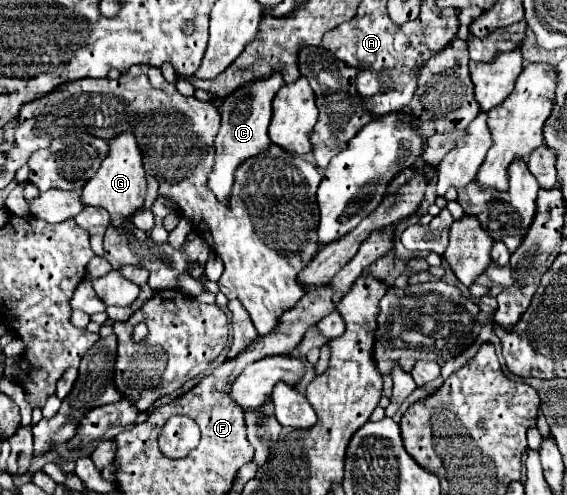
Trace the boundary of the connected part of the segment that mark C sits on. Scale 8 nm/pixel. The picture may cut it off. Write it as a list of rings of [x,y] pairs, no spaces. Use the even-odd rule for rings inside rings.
[[[275,73],[273,77],[269,77],[269,81],[255,81],[253,85],[245,85],[245,89],[237,89],[237,93],[233,93],[233,97],[225,97],[225,101],[219,107],[221,129],[215,137],[215,165],[209,173],[207,183],[217,201],[221,201],[223,205],[229,205],[231,187],[235,183],[235,169],[243,161],[263,153],[271,145],[267,135],[267,127],[271,121],[271,101],[281,89],[281,85],[283,81]]]

